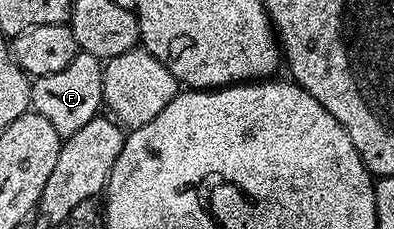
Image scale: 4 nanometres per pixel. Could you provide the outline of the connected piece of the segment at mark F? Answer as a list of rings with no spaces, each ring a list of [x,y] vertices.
[[[79,51],[57,73],[38,76],[31,84],[31,107],[53,129],[57,129],[60,137],[66,137],[77,133],[89,120],[94,119],[100,114],[104,106],[103,101],[103,69],[104,64],[97,58],[93,57],[87,51]]]

